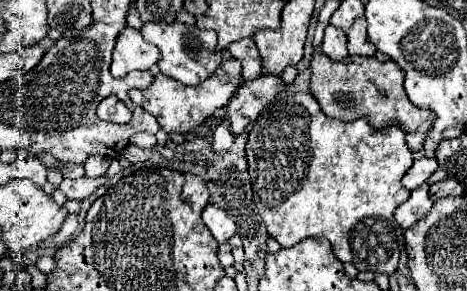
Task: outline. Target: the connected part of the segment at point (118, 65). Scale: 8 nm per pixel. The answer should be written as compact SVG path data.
M125 27L117 37L111 73L113 77L125 77L129 71L135 69L151 69L159 61L161 61L159 49L155 45L149 45L139 31Z

